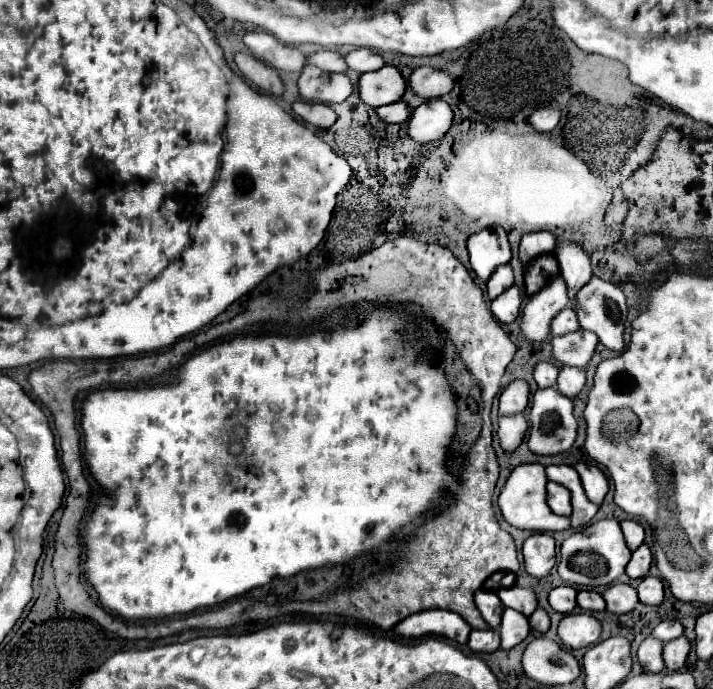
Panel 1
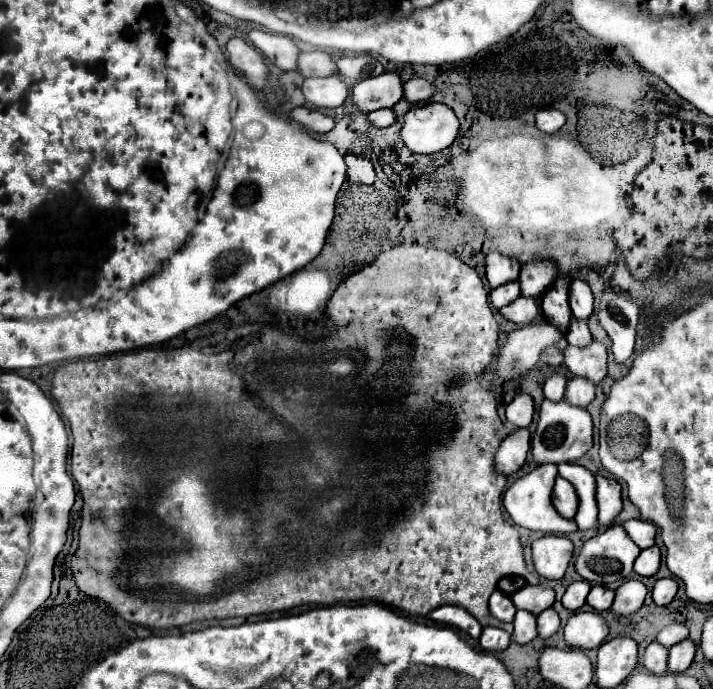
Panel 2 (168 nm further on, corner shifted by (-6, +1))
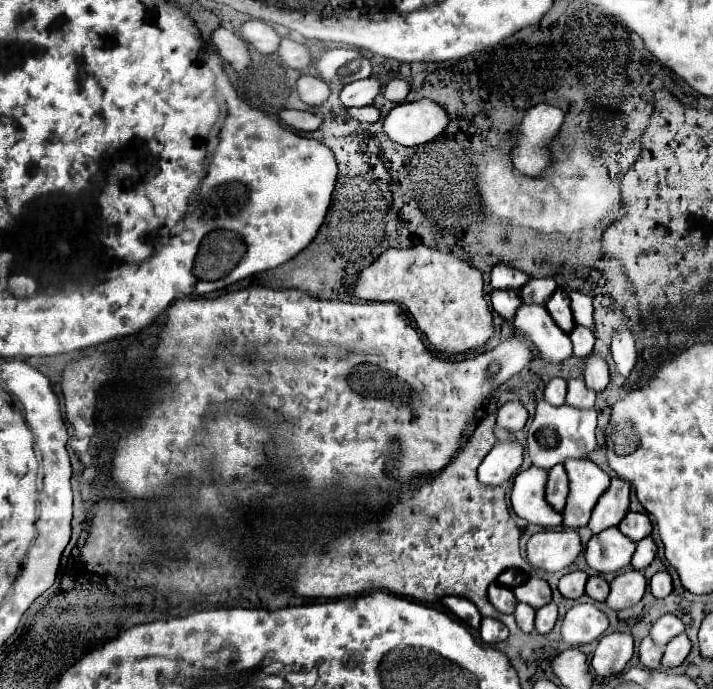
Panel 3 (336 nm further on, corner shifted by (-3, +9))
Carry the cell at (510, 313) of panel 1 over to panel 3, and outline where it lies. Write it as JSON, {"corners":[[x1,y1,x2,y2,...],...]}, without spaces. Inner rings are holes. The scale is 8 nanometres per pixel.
{"corners":[[521,303,513,323,527,339,539,349,539,357,545,361,565,361,571,357,571,339,561,331,543,305]]}

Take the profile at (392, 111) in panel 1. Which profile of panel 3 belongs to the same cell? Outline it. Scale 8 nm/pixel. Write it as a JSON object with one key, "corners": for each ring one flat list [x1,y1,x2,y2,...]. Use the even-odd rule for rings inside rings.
{"corners":[[365,105,365,107,353,107,353,109,349,109,349,115,353,115,359,121,375,123,381,117,381,111,375,105]]}

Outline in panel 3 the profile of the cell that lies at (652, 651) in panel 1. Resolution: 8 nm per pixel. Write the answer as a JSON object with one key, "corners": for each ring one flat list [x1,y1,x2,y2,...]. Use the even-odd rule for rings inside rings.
{"corners":[[645,637,639,645,639,659,647,669,661,669,661,657,663,649,653,643,651,637]]}

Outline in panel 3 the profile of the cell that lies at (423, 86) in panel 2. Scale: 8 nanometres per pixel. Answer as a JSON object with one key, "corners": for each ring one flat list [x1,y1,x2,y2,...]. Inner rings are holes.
{"corners":[[397,77,397,79,393,79,393,81,387,83,387,87,383,89,383,95,387,99,395,101,395,103,403,103,405,97,409,95,409,91,411,91,411,83,405,81,405,79,401,79,401,77]]}

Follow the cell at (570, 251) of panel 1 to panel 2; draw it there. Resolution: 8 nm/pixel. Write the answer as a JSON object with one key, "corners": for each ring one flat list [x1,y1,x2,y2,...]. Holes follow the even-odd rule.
{"corners":[[576,279,570,287,570,309,576,319,588,319,592,315,592,291,588,283]]}

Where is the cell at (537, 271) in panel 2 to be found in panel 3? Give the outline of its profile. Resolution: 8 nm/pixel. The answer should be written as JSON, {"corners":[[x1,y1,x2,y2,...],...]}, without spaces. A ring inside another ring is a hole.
{"corners":[[531,277,523,287,521,287,521,299,525,303,545,303,545,299,557,289,557,283,551,277]]}

